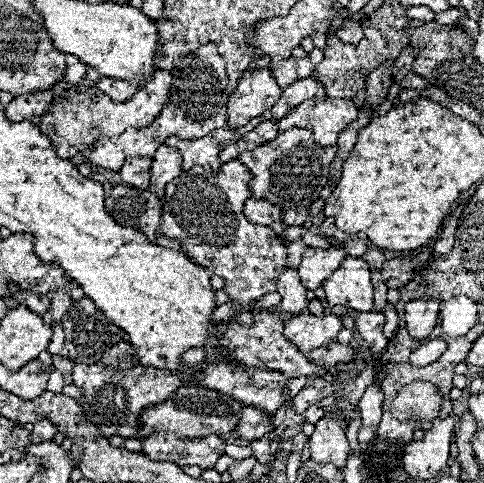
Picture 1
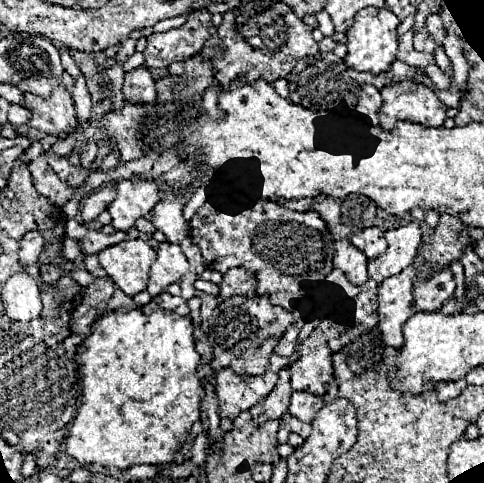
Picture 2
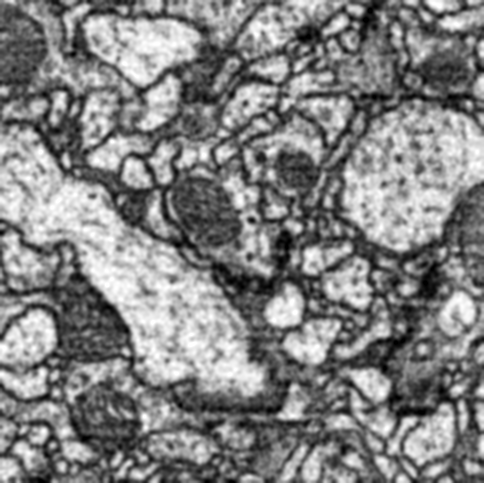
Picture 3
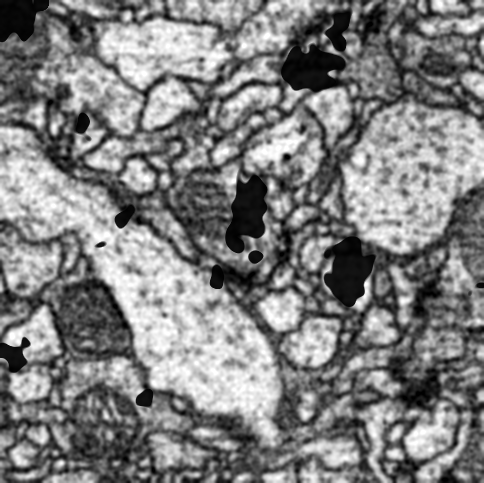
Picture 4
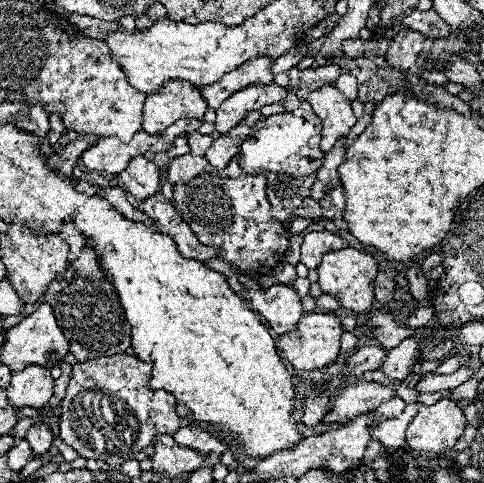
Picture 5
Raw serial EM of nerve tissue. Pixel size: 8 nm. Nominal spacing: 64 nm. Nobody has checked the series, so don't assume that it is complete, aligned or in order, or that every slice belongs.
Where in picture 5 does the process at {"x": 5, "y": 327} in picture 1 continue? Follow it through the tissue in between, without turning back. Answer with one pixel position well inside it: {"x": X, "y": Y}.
{"x": 38, "y": 341}

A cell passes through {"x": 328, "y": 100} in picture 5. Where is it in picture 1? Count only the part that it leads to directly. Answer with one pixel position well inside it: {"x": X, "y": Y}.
{"x": 327, "y": 118}

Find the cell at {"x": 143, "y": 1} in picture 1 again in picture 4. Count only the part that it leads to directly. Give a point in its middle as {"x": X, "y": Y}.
{"x": 152, "y": 7}

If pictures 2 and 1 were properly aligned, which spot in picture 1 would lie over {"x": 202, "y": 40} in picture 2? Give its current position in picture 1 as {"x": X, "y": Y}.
{"x": 166, "y": 432}

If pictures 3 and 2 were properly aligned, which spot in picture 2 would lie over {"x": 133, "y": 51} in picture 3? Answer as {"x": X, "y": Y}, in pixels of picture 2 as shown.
{"x": 437, "y": 342}

